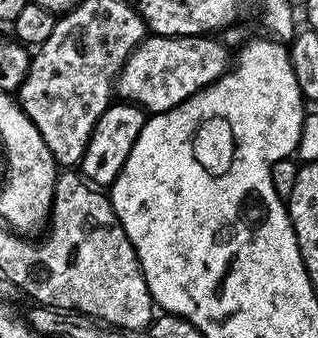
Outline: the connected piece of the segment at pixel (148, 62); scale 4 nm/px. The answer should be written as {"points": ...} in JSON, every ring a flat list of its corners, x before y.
{"points":[[162,34,147,36,131,52,115,79,118,99,132,102,150,115,162,114,183,104,193,94,224,76,231,66,231,54,213,36,179,36,168,38]]}

